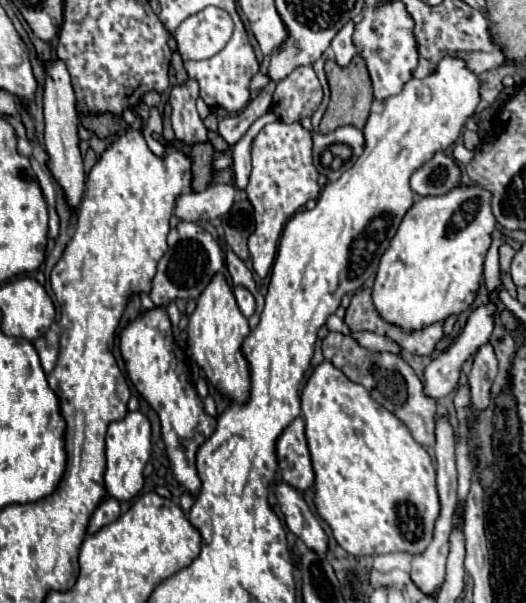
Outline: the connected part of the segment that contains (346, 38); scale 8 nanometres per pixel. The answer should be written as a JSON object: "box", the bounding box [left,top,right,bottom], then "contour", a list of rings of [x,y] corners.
{"box":[331,22,358,66],"contour":[[[348,22],[342,26],[342,30],[334,36],[334,40],[331,42],[331,49],[334,52],[334,59],[340,66],[348,66],[350,60],[356,56],[358,48],[356,44],[352,42],[352,34],[354,34],[354,26],[356,22]]]}

